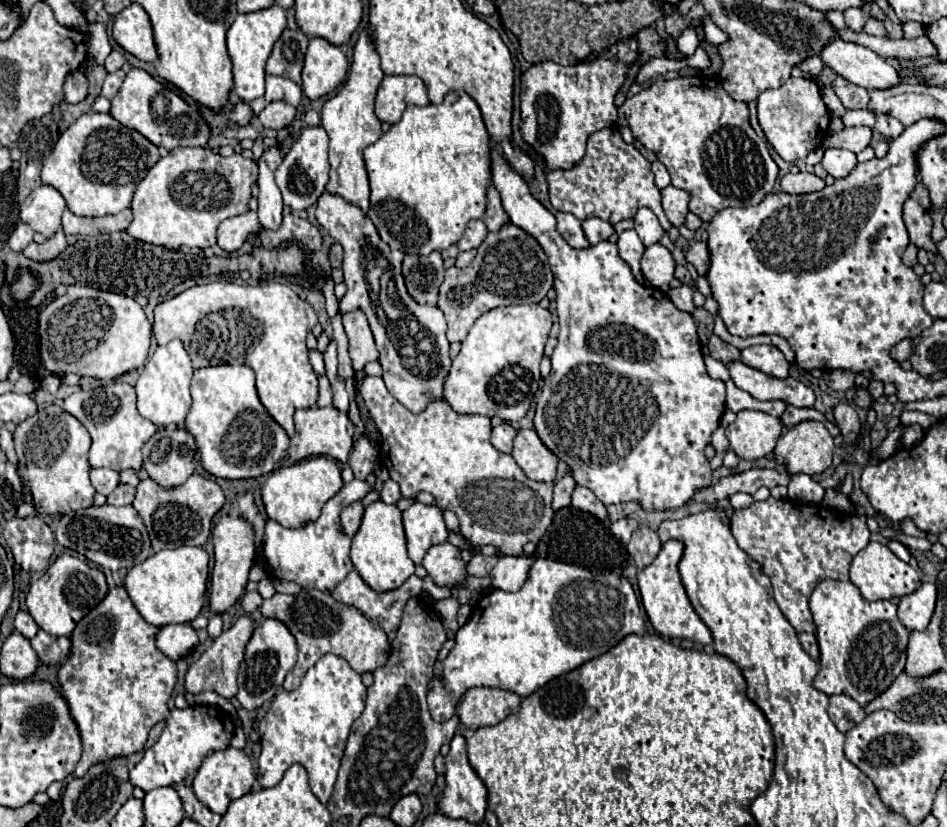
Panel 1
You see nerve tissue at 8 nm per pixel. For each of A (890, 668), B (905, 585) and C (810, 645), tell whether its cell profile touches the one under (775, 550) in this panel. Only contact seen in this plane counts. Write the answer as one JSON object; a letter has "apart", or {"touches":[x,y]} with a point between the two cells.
{"A":{"touches":[811,594]},"B":{"touches":[853,558]},"C":{"touches":[806,631]}}

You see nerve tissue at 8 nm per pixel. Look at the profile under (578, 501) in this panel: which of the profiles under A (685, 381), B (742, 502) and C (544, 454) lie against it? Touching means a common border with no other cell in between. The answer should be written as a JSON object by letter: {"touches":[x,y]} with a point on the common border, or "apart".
{"A":{"touches":[593,493]},"B":"apart","C":"apart"}

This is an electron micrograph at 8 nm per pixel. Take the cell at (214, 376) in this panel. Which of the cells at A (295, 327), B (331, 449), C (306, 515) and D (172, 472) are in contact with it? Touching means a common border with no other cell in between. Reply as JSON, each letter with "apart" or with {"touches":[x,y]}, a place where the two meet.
{"A":{"touches":[256,391]},"B":{"touches":[287,449]},"C":{"touches":[276,469]},"D":{"touches":[194,440]}}

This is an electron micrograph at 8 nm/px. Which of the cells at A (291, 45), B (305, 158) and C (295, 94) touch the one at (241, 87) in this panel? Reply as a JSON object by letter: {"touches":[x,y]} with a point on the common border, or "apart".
{"A":{"touches":[272,49]},"B":"apart","C":{"touches":[264,84]}}

